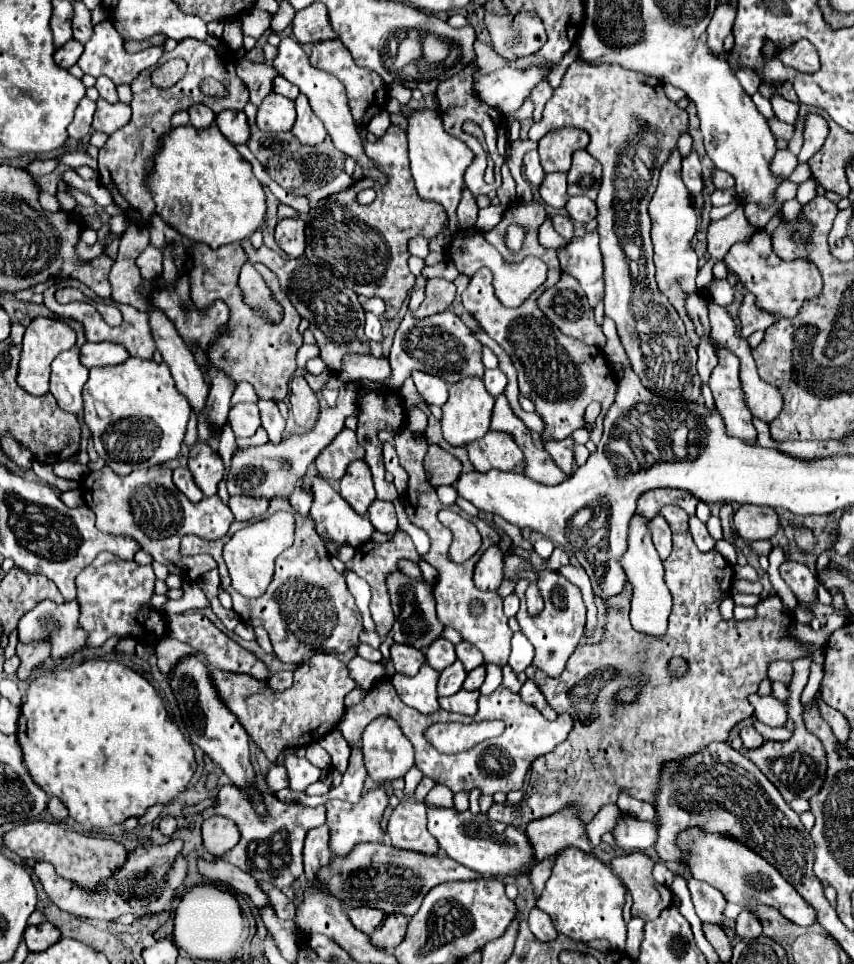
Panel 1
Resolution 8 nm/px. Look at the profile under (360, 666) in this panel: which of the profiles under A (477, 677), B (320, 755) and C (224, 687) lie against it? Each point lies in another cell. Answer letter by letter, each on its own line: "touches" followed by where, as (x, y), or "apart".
A: apart
B: apart
C: touches (349, 676)

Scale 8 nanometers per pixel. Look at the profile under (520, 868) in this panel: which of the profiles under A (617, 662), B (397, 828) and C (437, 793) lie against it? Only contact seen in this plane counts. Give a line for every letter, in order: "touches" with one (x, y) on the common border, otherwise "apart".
A: touches (504, 822)
B: touches (430, 831)
C: touches (440, 807)

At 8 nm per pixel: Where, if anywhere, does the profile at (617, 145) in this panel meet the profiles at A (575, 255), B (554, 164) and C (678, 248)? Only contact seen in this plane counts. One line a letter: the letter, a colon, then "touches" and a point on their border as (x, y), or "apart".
A: touches (602, 262)
B: touches (567, 126)
C: touches (653, 254)

